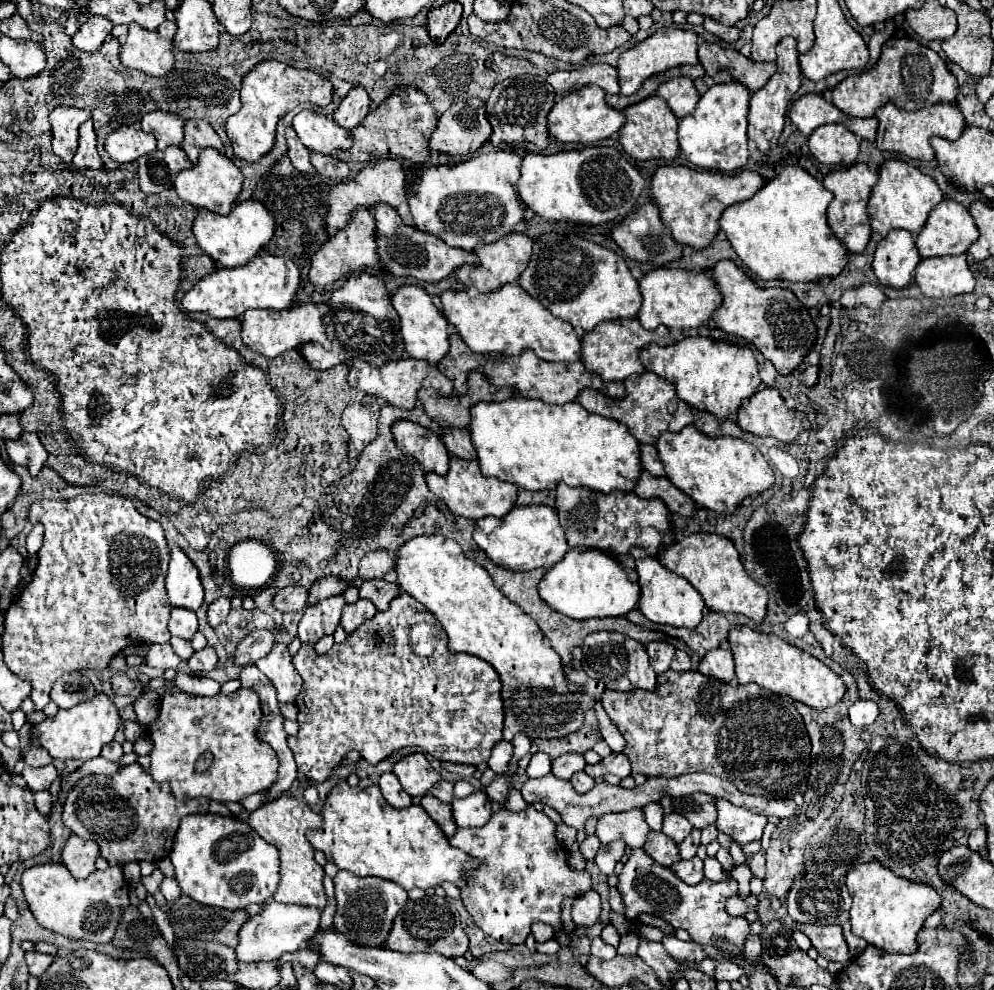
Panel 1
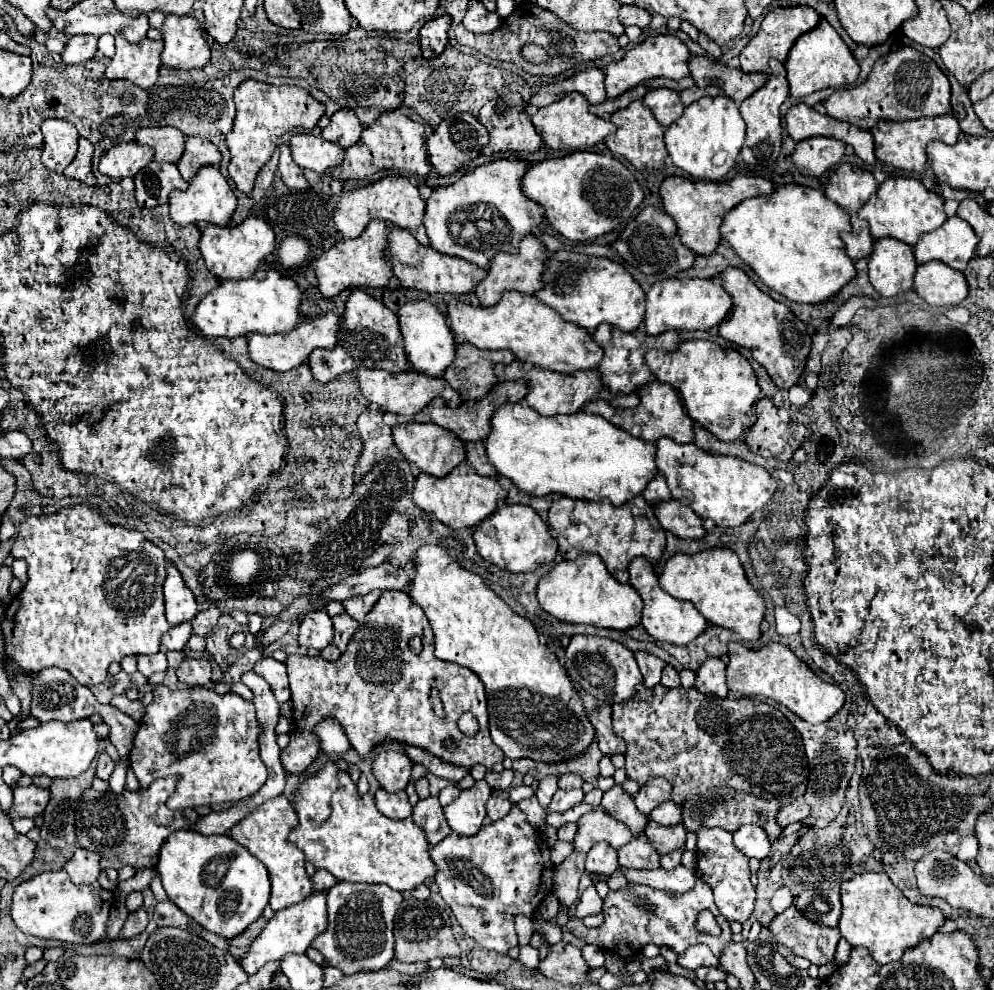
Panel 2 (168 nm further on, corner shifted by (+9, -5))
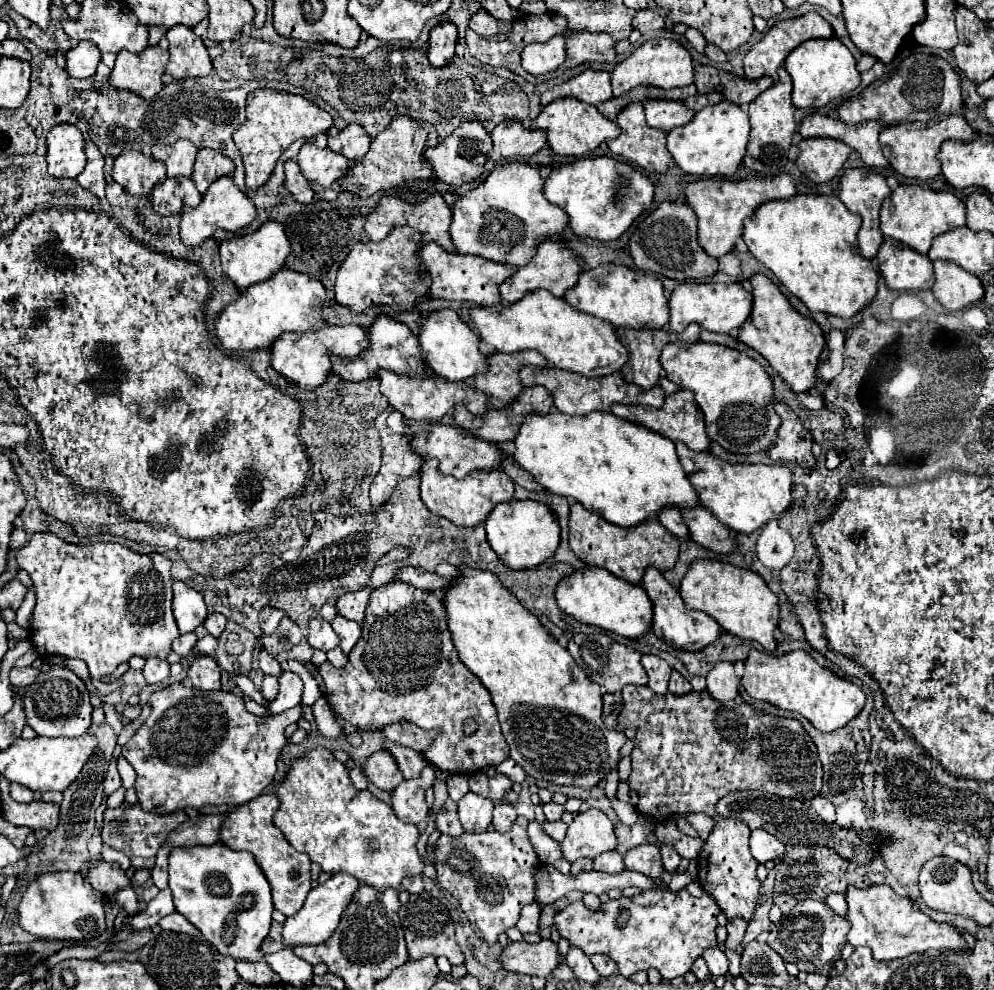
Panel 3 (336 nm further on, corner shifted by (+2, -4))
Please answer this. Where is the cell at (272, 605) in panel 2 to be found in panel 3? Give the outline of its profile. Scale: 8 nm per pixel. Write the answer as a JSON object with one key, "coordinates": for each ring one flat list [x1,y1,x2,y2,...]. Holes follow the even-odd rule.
{"coordinates":[[264,607,260,611,260,629,262,629,262,633,264,635,272,635,282,617,284,617,284,611,274,609,274,607]]}

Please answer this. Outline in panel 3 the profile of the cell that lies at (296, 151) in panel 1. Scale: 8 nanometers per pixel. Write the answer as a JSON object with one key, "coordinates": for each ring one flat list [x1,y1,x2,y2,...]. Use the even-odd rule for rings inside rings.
{"coordinates":[[288,159,284,163,284,171,286,171,284,185,294,195,296,201,300,201,300,203,312,203,312,201,318,199,318,195,310,189,308,179,302,175,302,171,300,171,300,167,298,167,298,163,294,159]]}

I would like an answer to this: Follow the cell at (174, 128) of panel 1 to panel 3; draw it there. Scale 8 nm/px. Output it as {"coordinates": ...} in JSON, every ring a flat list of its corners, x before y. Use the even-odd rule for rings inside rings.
{"coordinates":[[178,139,174,145,166,145,166,147,160,145,152,147,152,157,166,163,168,177,178,177,178,175,190,177,196,153,198,153,196,145,188,139]]}

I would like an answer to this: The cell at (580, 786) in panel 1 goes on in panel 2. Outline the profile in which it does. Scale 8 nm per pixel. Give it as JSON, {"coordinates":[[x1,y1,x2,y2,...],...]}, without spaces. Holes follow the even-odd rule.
{"coordinates":[[557,790,553,794,551,804,547,806,547,814,551,812,567,812,569,808,573,808,575,804,579,804,583,800,583,790]]}

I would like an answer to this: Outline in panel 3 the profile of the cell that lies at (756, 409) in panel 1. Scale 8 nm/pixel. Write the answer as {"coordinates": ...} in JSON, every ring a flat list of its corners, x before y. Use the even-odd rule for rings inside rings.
{"coordinates":[[776,403,774,409,780,415,782,423,778,427,776,443,766,453,774,461,794,461,804,469,812,469,812,433,798,421,796,413,786,403]]}

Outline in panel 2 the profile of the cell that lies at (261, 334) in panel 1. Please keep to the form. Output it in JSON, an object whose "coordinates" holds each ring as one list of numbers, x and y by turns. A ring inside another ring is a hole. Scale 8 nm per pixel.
{"coordinates":[[325,314,325,316,317,316,317,318,303,318,301,324,287,334,273,334,273,336,253,334,253,336,249,336,249,356,255,364,261,364,275,372,287,372,291,368,307,364,309,354,315,348,333,350,337,346,337,334,341,330,339,320,341,318,337,314]]}

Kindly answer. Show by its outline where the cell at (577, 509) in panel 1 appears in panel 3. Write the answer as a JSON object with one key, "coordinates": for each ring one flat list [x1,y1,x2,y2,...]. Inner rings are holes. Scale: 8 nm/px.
{"coordinates":[[572,503,568,527,568,541,578,559,582,559,586,565,604,567,628,583,640,583,646,567,666,571,672,569,678,559,680,541,666,527,662,527,658,519,646,519,634,527,618,527,614,523,608,523,598,511,586,509,580,503]]}

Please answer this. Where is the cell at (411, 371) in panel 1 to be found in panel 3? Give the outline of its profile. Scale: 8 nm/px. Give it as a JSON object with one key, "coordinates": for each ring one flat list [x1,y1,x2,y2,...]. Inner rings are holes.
{"coordinates":[[378,371,378,379,380,379,380,393,384,393,384,397,388,399,390,407,394,407,396,411,400,411,402,415,406,415,408,419,418,419,418,421,440,421,456,403,462,403,466,397,466,391,460,383,452,383,446,379,410,379,404,375,396,375,392,371]]}

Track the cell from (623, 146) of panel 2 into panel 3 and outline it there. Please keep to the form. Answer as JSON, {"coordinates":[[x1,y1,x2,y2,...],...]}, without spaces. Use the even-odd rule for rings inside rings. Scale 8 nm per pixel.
{"coordinates":[[628,103,628,107,624,107,620,111,620,115,616,117,616,123,620,125,622,133,616,139,608,141,608,147,614,155,624,157,624,161,628,161,628,163,640,165,648,173,664,173,668,169,672,155,666,151,666,133,646,125,642,103]]}

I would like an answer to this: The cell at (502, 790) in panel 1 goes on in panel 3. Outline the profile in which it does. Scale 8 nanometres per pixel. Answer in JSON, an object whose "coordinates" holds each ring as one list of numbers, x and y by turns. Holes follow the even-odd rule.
{"coordinates":[[496,803,494,805,494,819,492,819,492,825,496,831,504,833,512,827,512,823,516,821,516,809,512,803]]}

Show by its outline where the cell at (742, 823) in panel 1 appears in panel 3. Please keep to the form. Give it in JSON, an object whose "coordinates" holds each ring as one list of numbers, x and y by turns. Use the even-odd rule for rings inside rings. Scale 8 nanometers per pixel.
{"coordinates":[[752,831,750,835,750,851,758,863,766,863,770,859,780,859,784,855,784,845,766,831]]}

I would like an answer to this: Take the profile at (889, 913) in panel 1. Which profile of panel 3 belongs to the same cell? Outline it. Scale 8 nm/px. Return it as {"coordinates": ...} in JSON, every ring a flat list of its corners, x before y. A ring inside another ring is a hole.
{"coordinates":[[850,885,846,891,846,901,846,919,852,925,848,933,848,943,854,947,870,947,874,959,878,961,892,961,928,949,968,949,962,933,958,933,952,923,936,923,934,919,924,915,908,897,900,897,888,885,870,885,866,889]]}

